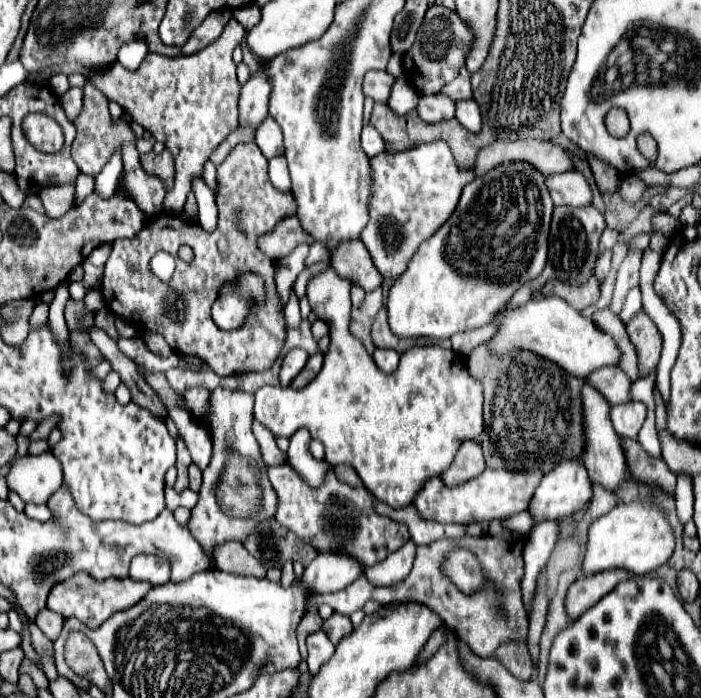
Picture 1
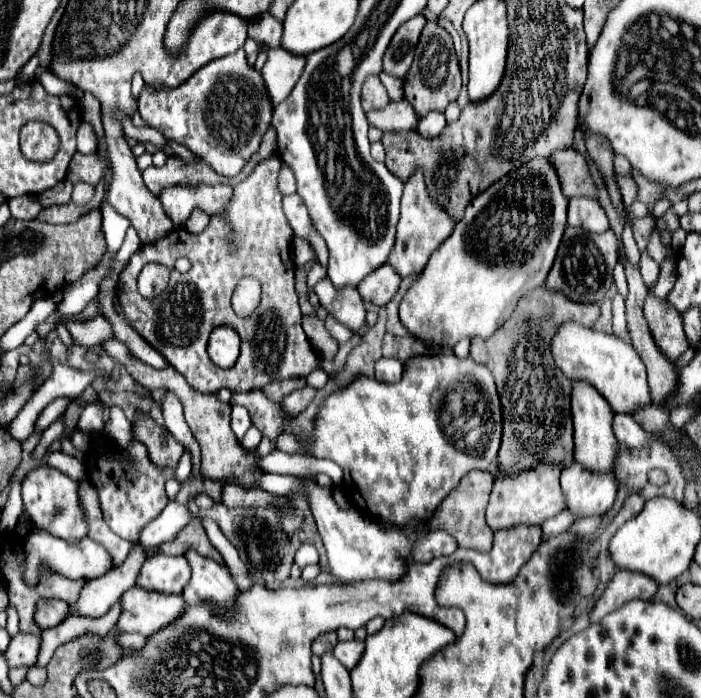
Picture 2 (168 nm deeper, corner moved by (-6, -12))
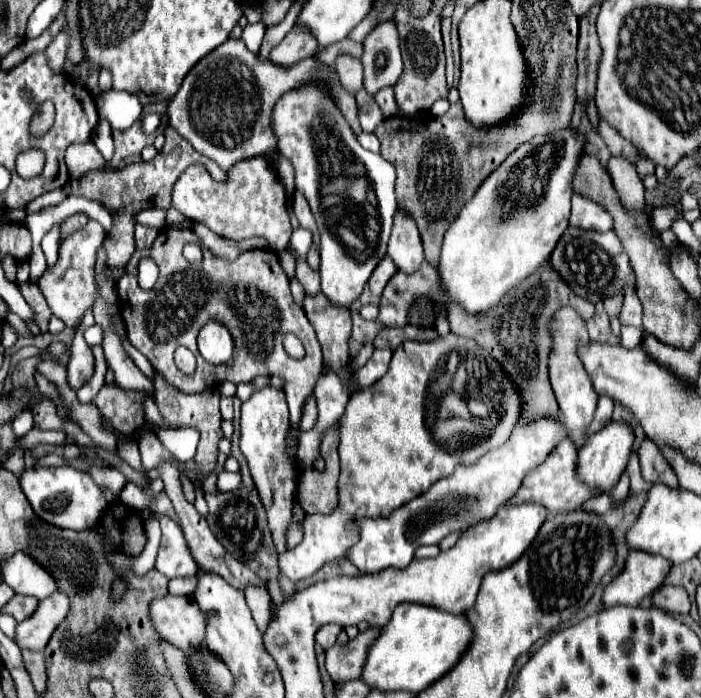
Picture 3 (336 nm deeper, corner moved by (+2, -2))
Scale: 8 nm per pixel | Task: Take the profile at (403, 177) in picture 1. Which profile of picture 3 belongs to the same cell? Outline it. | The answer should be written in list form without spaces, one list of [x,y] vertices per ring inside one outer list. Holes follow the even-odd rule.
[[[396,210],[394,228],[388,242],[388,256],[394,260],[398,270],[406,274],[416,272],[420,268],[420,262],[424,260],[420,230],[416,226],[416,220],[404,210]]]

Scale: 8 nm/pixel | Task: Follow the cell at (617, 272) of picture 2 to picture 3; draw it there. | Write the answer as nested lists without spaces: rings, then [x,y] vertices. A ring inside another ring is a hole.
[[[622,326],[622,330],[620,330],[620,344],[622,344],[622,346],[640,348],[640,340],[642,340],[642,328]]]

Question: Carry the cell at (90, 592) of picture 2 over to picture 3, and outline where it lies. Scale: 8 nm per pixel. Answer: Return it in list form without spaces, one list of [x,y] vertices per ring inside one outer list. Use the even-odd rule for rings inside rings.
[[[64,592],[40,600],[36,612],[16,626],[16,644],[20,650],[44,650],[52,630],[66,618],[70,610],[70,598]]]

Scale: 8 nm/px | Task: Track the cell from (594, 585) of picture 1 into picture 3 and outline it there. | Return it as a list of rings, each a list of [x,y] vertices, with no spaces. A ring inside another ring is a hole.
[[[632,550],[626,558],[624,570],[618,576],[614,576],[614,580],[604,588],[604,608],[616,604],[640,604],[640,600],[646,594],[652,594],[662,586],[662,580],[666,578],[668,570],[670,562],[664,562],[664,558]]]

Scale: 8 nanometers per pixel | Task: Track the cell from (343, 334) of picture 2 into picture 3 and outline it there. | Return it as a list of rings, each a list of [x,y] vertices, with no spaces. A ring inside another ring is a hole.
[[[316,294],[304,298],[304,312],[316,330],[324,362],[330,364],[332,370],[336,370],[342,378],[348,378],[350,374],[344,370],[344,366],[348,362],[346,342],[352,332],[350,310],[332,304],[324,294]]]

